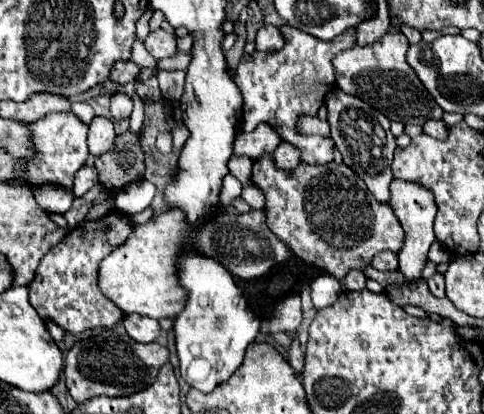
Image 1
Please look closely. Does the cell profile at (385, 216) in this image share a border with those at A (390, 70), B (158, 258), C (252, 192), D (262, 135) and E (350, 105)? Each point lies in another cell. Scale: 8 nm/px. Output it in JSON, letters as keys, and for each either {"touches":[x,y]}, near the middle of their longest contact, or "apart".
{"A":"apart","B":{"touches":[277,235]},"C":{"touches":[262,191]},"D":{"touches":[261,155]},"E":{"touches":[364,183]}}

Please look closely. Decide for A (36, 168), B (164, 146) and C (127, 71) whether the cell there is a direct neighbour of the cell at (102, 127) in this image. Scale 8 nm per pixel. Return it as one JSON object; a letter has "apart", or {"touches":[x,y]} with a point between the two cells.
{"A":{"touches":[86,142]},"B":"apart","C":"apart"}

